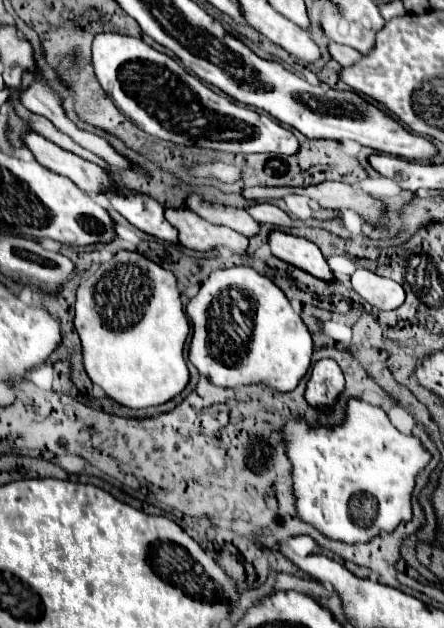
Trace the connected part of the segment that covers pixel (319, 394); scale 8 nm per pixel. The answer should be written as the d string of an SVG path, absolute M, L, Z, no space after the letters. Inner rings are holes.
M321 359L313 365L311 379L305 389L305 401L319 411L327 411L339 399L343 387L345 379L339 365L333 359Z

